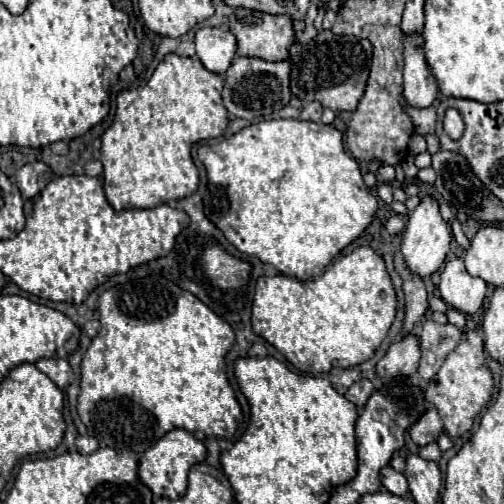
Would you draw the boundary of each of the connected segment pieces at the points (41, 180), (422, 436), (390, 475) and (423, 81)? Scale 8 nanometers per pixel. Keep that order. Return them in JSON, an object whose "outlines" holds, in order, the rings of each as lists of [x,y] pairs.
{"outlines":[[[[43,162],[25,164],[15,172],[15,180],[17,180],[17,188],[21,190],[23,200],[29,200],[37,196],[45,188],[45,184],[51,180],[51,168]]],[[[435,408],[425,410],[425,414],[421,414],[421,418],[409,428],[409,436],[417,446],[435,442],[439,438],[439,434],[443,434],[443,424],[441,424],[441,418]]],[[[391,466],[381,468],[381,484],[383,484],[391,494],[397,494],[397,496],[407,496],[407,492],[409,492],[405,476],[403,476],[401,472],[393,470]]],[[[411,36],[405,40],[403,52],[403,96],[413,108],[429,108],[437,98],[437,82],[427,68],[421,44],[421,36]]]]}

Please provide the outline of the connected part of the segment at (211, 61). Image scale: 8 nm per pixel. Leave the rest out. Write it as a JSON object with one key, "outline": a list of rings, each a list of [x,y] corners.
{"outline":[[[199,28],[195,48],[201,64],[215,74],[225,74],[235,58],[237,40],[227,28]]]}

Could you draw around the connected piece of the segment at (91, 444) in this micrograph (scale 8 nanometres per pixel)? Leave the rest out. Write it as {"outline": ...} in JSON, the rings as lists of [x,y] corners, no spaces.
{"outline":[[[77,436],[75,446],[81,454],[91,454],[97,450],[97,440],[93,436]]]}

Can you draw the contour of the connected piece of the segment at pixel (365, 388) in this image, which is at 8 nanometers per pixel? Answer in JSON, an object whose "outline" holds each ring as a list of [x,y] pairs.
{"outline":[[[359,380],[345,392],[345,398],[349,402],[353,402],[357,406],[357,410],[363,410],[363,406],[371,394],[373,394],[373,384],[369,380]]]}

